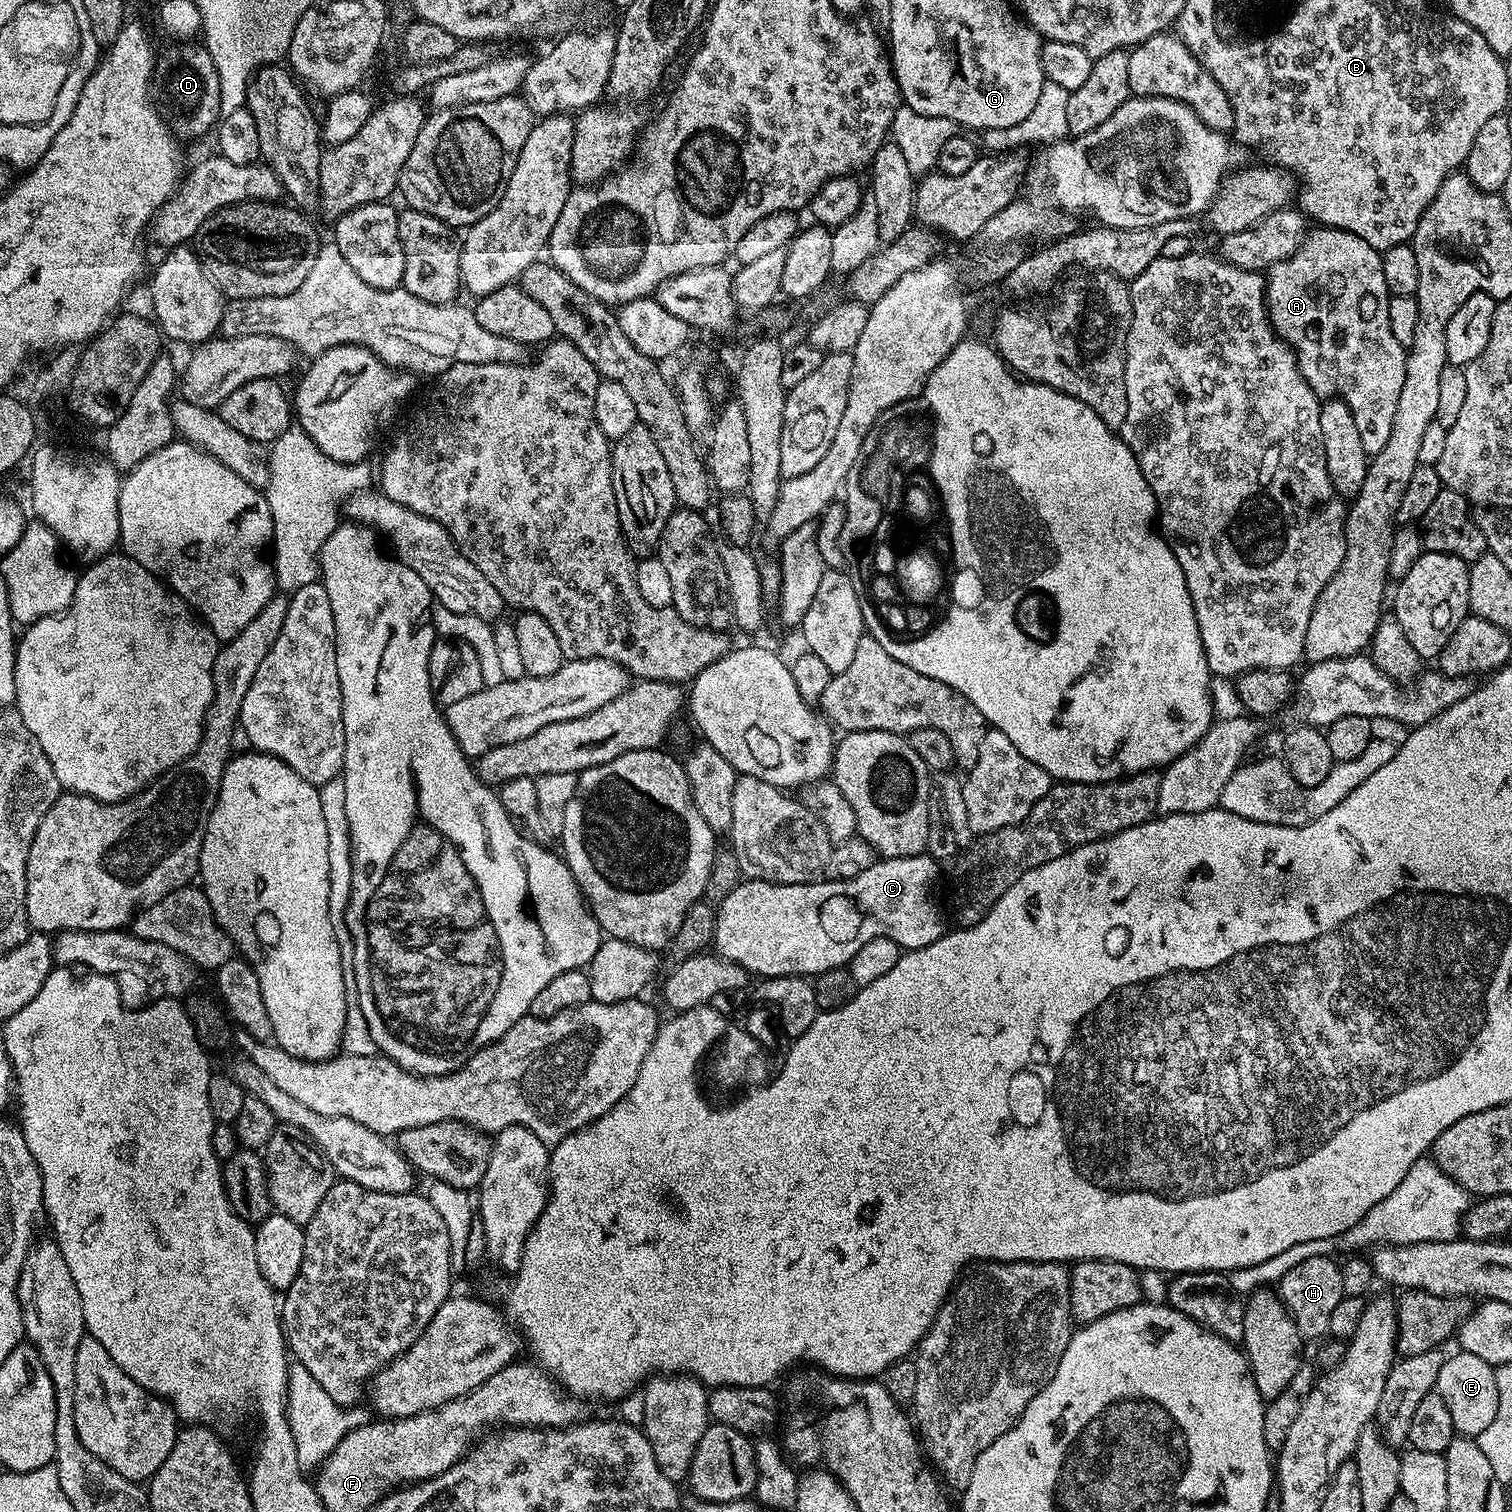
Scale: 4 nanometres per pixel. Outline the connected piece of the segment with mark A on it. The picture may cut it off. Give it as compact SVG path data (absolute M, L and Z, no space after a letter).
M1323 226L1315 230L1305 235L1294 254L1267 269L1264 303L1268 306L1268 322L1292 349L1298 370L1310 390L1319 398L1344 400L1352 411L1358 434L1362 434L1362 446L1366 446L1369 457L1374 457L1390 439L1398 394L1402 394L1402 378L1406 378L1406 348L1390 330L1390 293L1382 275L1382 255L1370 242L1358 238L1358 234Z

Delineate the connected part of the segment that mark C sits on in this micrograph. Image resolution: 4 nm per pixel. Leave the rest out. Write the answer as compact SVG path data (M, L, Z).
M927 854L918 856L903 856L902 858L877 859L864 872L852 880L830 880L821 879L819 882L811 884L778 884L767 878L755 878L756 880L745 879L732 890L724 901L718 904L716 917L716 932L714 939L714 948L719 955L726 960L733 960L738 966L742 966L745 973L752 974L757 972L757 977L767 978L769 976L802 976L805 978L815 978L821 972L830 971L832 968L843 968L851 960L854 954L858 954L858 950L862 950L862 946L866 946L866 942L870 942L870 938L878 938L885 936L894 942L898 942L901 949L915 950L917 948L925 948L930 946L934 941L939 940L945 935L944 916L940 913L940 904L936 901L936 883L940 880L941 865L933 860Z

